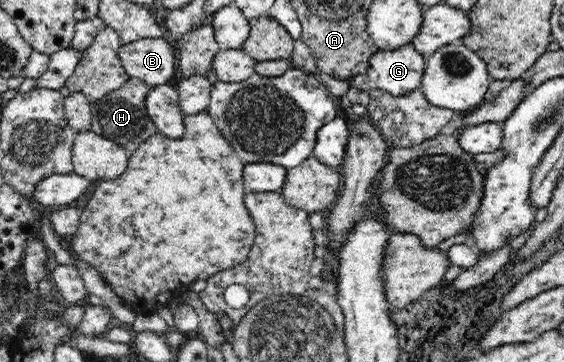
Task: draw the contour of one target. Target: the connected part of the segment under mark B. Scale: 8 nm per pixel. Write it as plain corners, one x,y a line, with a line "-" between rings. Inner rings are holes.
166,38
141,39
120,49
122,66
130,78
137,78
151,88
166,85
178,77
174,48

